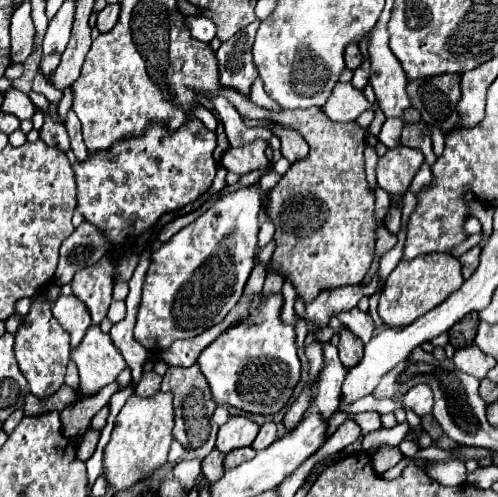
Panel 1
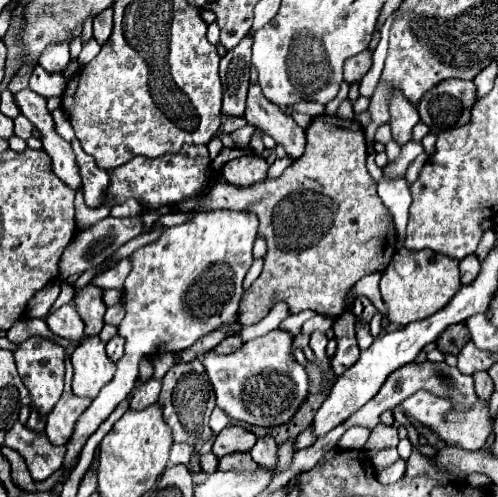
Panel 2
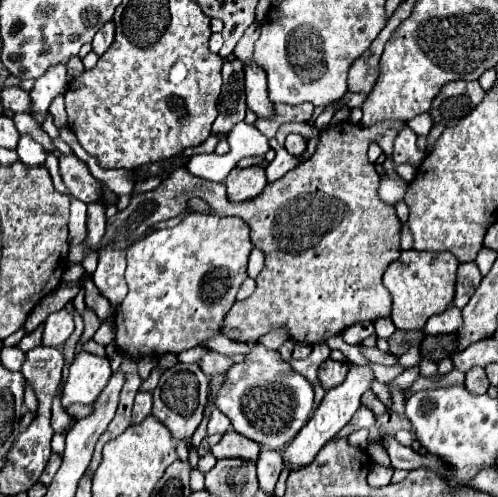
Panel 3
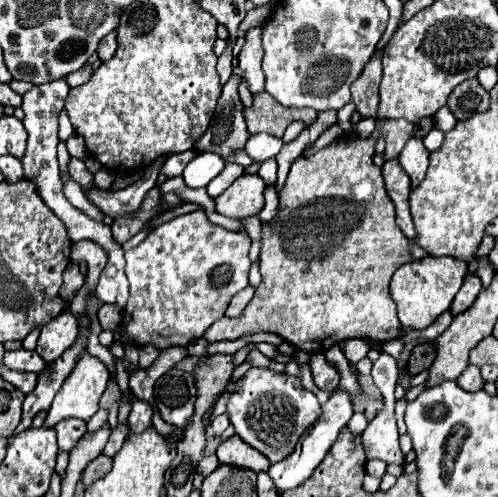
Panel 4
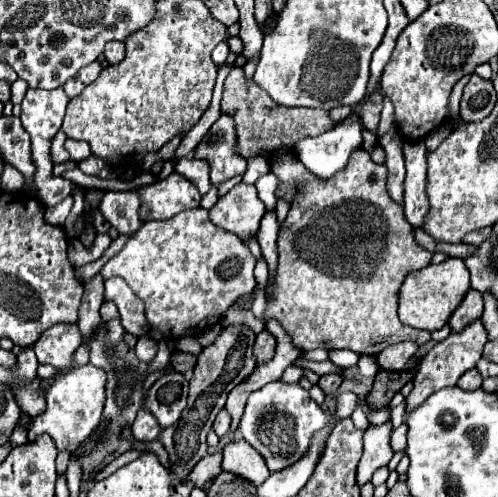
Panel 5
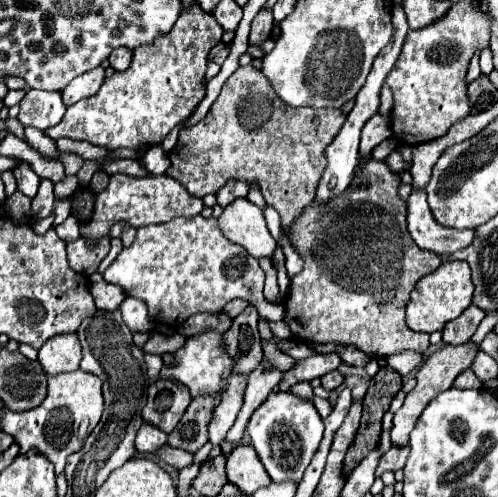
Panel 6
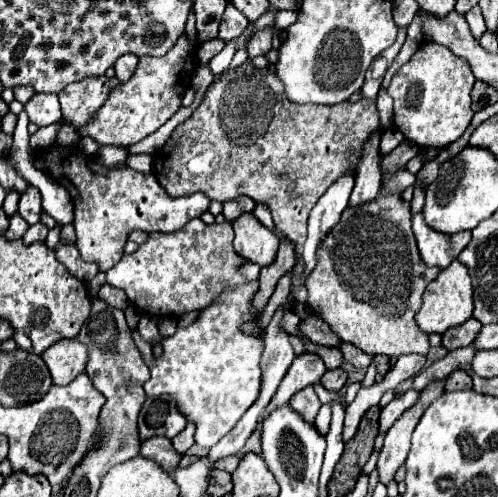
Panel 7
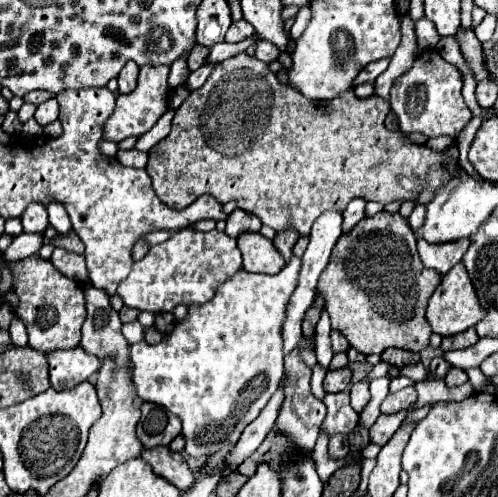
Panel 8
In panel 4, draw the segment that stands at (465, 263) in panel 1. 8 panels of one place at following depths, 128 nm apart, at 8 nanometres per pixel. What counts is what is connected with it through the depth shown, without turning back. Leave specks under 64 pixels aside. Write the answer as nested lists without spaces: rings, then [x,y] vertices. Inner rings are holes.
[[[466,274],[464,284],[462,284],[460,292],[456,294],[456,298],[454,298],[454,302],[452,302],[452,306],[450,306],[450,310],[454,312],[454,316],[456,316],[456,314],[460,314],[460,312],[464,312],[464,310],[468,310],[468,308],[472,306],[472,302],[476,300],[476,296],[478,296],[478,292],[480,292],[480,288],[482,288],[480,278],[478,278],[476,274]]]

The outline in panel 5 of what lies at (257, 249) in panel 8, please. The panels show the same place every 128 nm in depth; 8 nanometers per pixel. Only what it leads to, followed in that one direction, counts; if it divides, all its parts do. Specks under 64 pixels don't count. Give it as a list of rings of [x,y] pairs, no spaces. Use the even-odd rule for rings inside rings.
[[[244,182],[228,190],[228,194],[218,198],[218,202],[208,210],[210,220],[216,226],[234,232],[240,240],[246,240],[248,236],[254,236],[258,232],[264,212],[266,206],[258,198],[256,186]]]

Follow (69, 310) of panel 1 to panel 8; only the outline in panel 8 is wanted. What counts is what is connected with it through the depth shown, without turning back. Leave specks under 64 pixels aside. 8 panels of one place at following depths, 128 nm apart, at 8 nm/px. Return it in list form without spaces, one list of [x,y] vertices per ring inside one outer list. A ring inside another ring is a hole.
[[[82,346],[50,352],[48,364],[50,364],[50,382],[54,390],[74,388],[76,384],[88,380],[100,368],[100,360],[84,352]]]

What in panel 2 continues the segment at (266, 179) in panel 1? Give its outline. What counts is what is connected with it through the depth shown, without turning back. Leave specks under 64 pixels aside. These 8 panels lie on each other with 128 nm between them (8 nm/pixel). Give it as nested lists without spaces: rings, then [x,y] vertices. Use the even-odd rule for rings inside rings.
[[[285,156],[282,159],[277,159],[268,169],[267,177],[269,179],[277,178],[282,175],[284,170],[293,162],[290,157]]]

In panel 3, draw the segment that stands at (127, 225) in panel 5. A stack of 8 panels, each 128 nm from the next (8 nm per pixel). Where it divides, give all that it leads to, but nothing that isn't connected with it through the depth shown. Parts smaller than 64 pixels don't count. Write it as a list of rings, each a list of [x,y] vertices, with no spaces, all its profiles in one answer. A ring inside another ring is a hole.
[[[62,154],[58,158],[60,176],[70,194],[88,204],[88,200],[96,200],[96,178],[90,174],[88,166],[76,158],[76,154]]]

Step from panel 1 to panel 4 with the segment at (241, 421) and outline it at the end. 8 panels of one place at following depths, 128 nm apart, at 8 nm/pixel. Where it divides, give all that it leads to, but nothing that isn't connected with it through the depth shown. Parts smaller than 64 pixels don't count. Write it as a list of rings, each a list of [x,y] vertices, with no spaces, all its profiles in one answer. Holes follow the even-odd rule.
[[[236,434],[230,436],[228,440],[224,440],[216,448],[216,456],[218,456],[220,464],[250,468],[254,472],[270,468],[270,462],[264,460],[264,456],[260,456],[260,452],[256,452],[254,448],[248,448],[248,444],[244,444]]]

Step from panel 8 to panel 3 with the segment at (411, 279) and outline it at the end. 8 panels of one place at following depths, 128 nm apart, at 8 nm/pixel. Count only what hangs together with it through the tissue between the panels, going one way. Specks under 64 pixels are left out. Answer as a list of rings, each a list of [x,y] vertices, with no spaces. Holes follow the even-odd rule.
[[[346,120],[322,130],[316,152],[284,174],[280,180],[266,184],[266,188],[254,198],[244,202],[232,202],[226,194],[224,184],[212,184],[210,180],[192,176],[186,168],[184,172],[176,172],[164,188],[156,188],[142,194],[132,194],[130,204],[120,210],[116,216],[108,218],[106,234],[100,240],[102,248],[128,248],[132,246],[150,226],[162,220],[176,218],[180,214],[190,214],[190,200],[202,198],[212,214],[218,216],[238,216],[246,220],[252,228],[252,244],[260,248],[266,256],[264,268],[256,278],[256,290],[250,298],[240,300],[228,312],[228,338],[252,342],[258,340],[262,334],[268,334],[274,328],[286,326],[290,336],[296,342],[314,346],[326,342],[324,338],[336,336],[344,332],[348,326],[376,318],[390,316],[392,300],[382,286],[382,274],[400,256],[400,218],[396,216],[394,206],[384,204],[378,194],[380,176],[374,170],[374,164],[368,162],[368,146],[370,142],[384,144],[386,140],[386,154],[392,152],[394,134],[402,128],[404,122],[386,122],[376,124],[376,128],[364,130],[362,126]]]

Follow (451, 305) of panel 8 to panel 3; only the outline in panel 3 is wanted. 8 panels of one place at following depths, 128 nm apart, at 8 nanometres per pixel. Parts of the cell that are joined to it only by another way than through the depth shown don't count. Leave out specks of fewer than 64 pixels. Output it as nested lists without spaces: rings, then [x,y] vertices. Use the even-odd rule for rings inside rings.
[[[402,250],[400,258],[392,262],[384,274],[384,286],[392,296],[392,322],[400,330],[422,330],[430,316],[444,312],[454,300],[454,284],[456,284],[456,268],[458,258],[450,252],[418,252],[418,250]]]

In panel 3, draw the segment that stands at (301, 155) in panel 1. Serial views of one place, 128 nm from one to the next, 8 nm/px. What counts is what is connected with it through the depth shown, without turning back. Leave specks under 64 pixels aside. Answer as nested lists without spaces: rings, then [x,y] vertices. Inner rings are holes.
[[[250,64],[244,68],[246,72],[246,106],[258,116],[258,118],[272,118],[274,116],[274,104],[268,100],[266,92],[266,76],[264,70],[256,64]],[[288,134],[286,138],[286,150],[294,156],[300,156],[306,148],[306,140],[300,136],[300,134]]]

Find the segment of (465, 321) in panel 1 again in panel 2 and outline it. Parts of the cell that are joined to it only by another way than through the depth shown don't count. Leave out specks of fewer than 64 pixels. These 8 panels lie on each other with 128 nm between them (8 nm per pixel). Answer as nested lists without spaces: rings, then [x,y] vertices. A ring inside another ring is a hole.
[[[458,322],[440,334],[436,344],[438,350],[442,350],[444,354],[458,354],[468,344],[468,340],[470,340],[468,326],[464,322]]]

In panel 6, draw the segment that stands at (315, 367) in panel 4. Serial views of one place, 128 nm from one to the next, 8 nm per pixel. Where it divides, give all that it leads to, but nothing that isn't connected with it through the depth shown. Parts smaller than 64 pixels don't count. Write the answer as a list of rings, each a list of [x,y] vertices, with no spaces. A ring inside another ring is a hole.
[[[334,370],[334,372],[328,372],[326,376],[322,376],[322,386],[330,392],[330,390],[336,390],[342,384],[342,380],[344,380],[344,376],[338,370]]]

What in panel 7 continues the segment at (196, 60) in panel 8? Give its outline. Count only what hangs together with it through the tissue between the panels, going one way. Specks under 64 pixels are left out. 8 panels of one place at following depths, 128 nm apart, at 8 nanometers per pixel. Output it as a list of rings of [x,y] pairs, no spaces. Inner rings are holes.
[[[216,38],[213,40],[206,41],[202,43],[202,46],[198,48],[197,57],[200,65],[207,64],[211,58],[213,58],[218,52],[224,48],[225,42],[220,40],[220,38]]]

